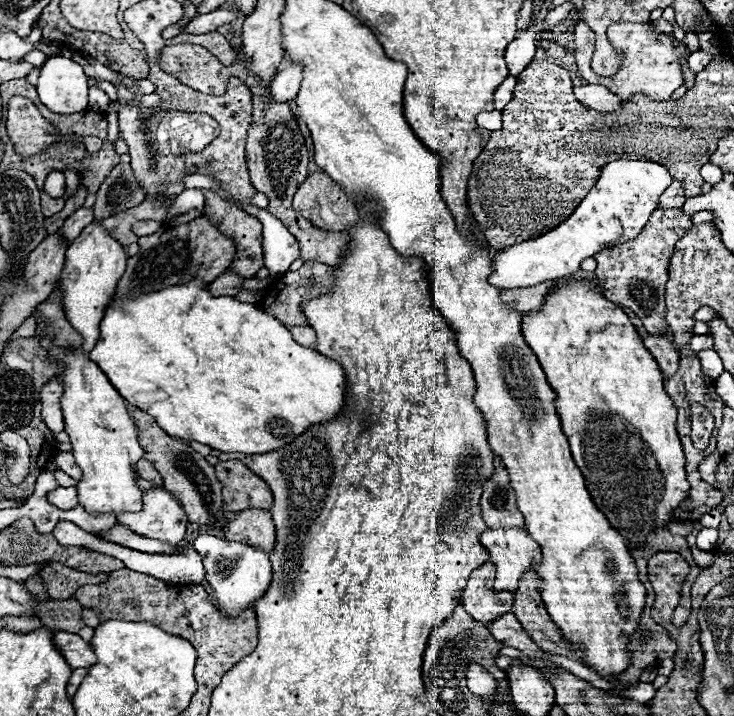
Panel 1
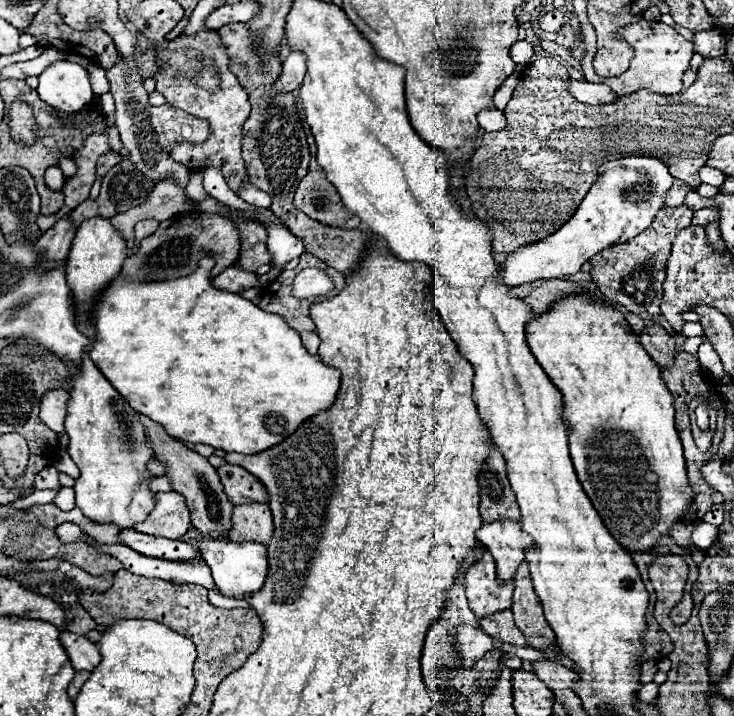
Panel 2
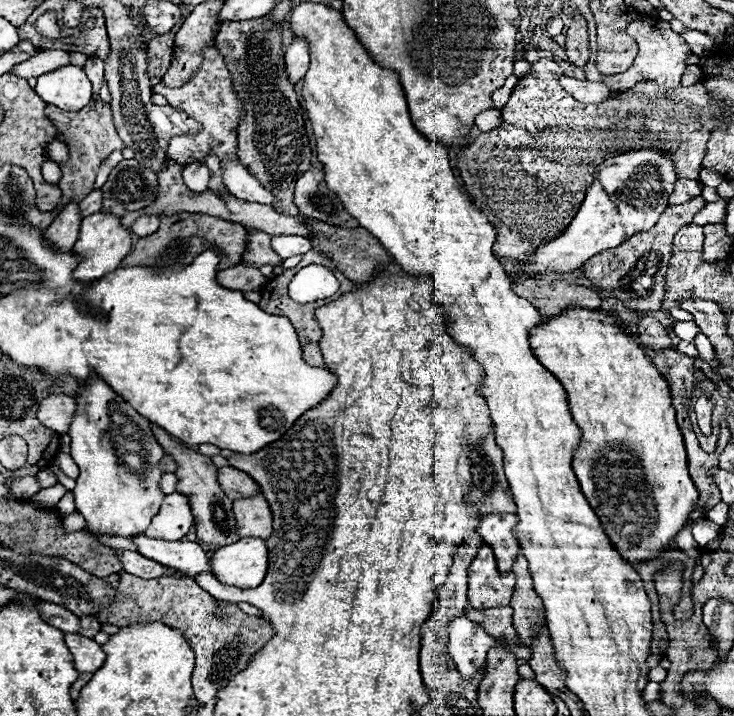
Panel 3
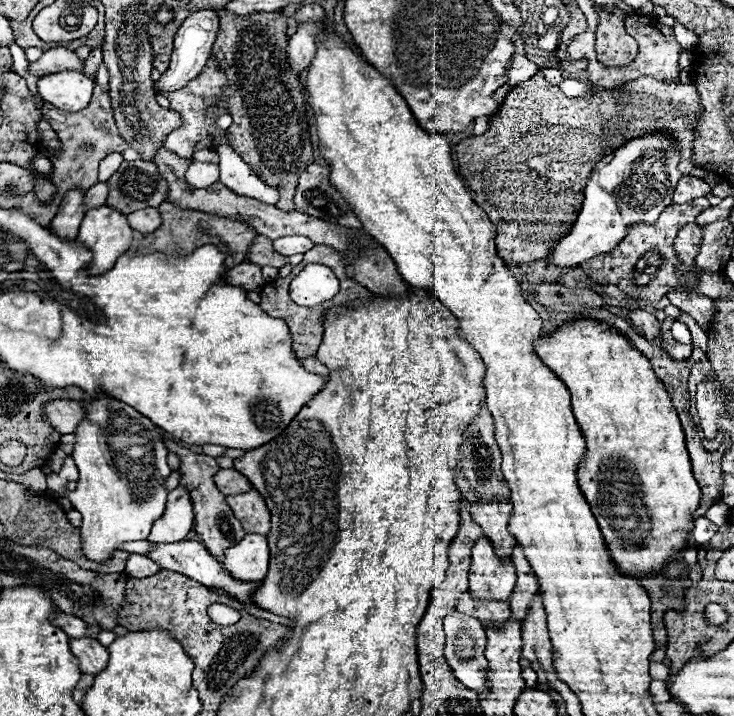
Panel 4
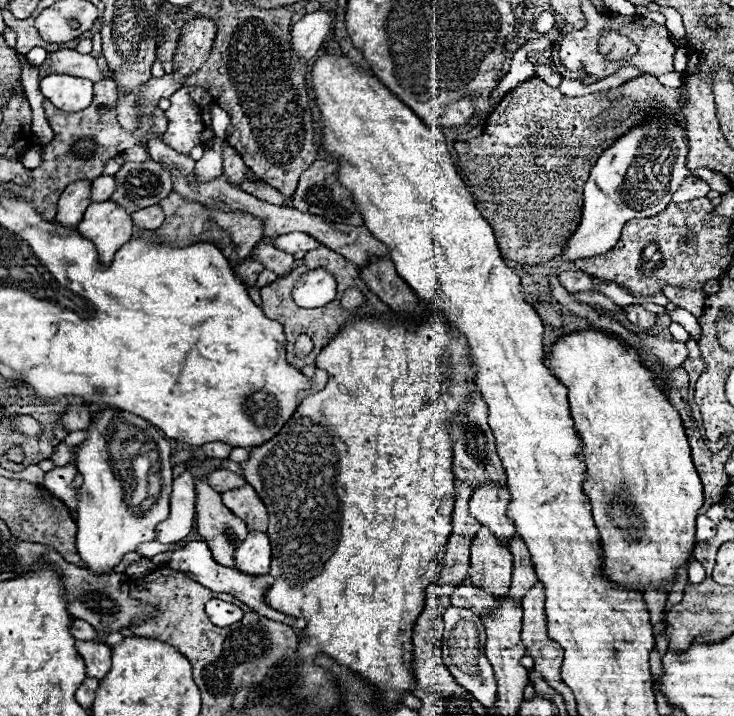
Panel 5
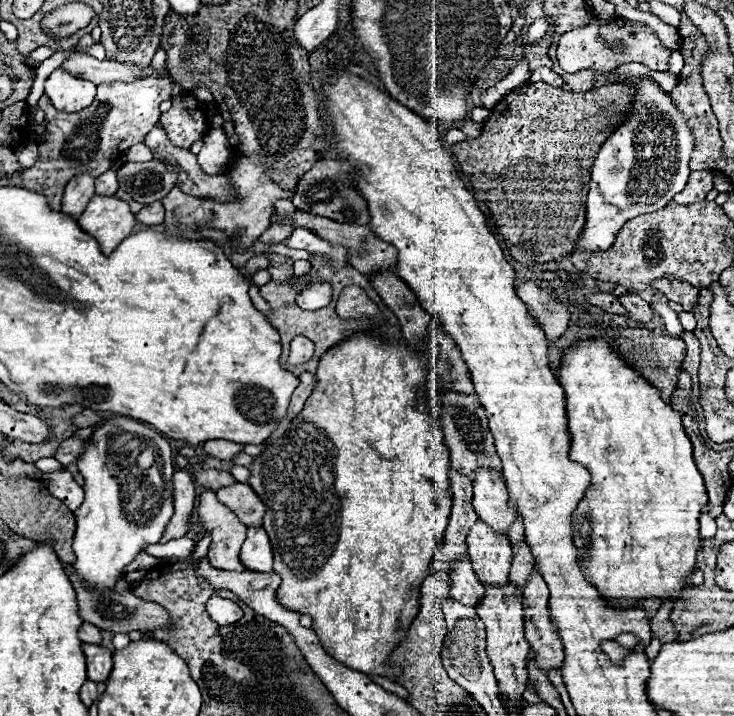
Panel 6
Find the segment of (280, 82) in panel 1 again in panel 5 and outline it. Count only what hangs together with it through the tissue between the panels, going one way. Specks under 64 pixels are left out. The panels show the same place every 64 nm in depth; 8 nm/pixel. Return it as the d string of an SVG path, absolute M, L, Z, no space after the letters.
M318 10L314 14L302 16L294 28L292 28L292 52L308 62L312 56L316 56L318 48L322 46L324 38L328 36L332 26L332 18L326 10Z

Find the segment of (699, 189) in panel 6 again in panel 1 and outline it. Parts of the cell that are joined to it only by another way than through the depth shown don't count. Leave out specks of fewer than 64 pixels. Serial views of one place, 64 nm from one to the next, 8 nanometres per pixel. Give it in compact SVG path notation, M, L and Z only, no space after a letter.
M674 180L670 184L670 188L660 196L660 204L662 208L682 208L682 204L686 202L686 196L684 196L684 188L678 180Z

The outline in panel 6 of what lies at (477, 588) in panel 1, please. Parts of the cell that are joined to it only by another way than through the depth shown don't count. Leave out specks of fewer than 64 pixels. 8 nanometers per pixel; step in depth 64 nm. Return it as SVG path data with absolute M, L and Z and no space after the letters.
M476 520L468 534L468 554L474 568L474 574L482 584L500 584L508 582L512 550L506 536L496 534L490 526Z

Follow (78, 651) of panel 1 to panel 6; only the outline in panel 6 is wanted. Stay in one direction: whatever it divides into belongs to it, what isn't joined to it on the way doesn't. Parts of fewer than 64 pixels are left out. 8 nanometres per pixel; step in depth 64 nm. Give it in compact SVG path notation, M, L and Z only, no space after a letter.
M82 642L82 652L88 664L88 678L92 682L104 682L112 672L112 652L98 644Z

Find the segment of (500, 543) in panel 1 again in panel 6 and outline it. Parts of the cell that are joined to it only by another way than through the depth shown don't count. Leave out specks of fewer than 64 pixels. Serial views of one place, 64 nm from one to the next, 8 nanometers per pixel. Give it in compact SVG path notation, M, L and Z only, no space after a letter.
M476 472L472 506L484 524L490 524L496 532L502 534L508 534L510 524L516 520L514 508L508 508L508 490L498 472Z

